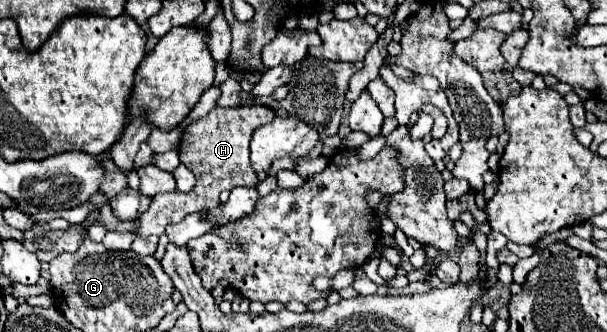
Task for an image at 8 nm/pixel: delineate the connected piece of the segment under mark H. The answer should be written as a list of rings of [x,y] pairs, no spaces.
[[[263,105],[231,107],[231,109],[215,107],[213,111],[207,113],[207,117],[191,123],[181,137],[179,157],[181,157],[181,163],[189,171],[193,171],[197,183],[189,193],[173,191],[173,193],[159,193],[157,197],[153,197],[149,211],[145,211],[139,217],[141,227],[137,231],[137,237],[143,237],[143,239],[149,235],[161,237],[167,225],[181,221],[185,215],[217,207],[221,203],[219,201],[221,191],[257,185],[259,179],[249,163],[249,141],[251,141],[253,131],[261,125],[271,123],[273,117],[275,117],[273,109],[263,107]]]

